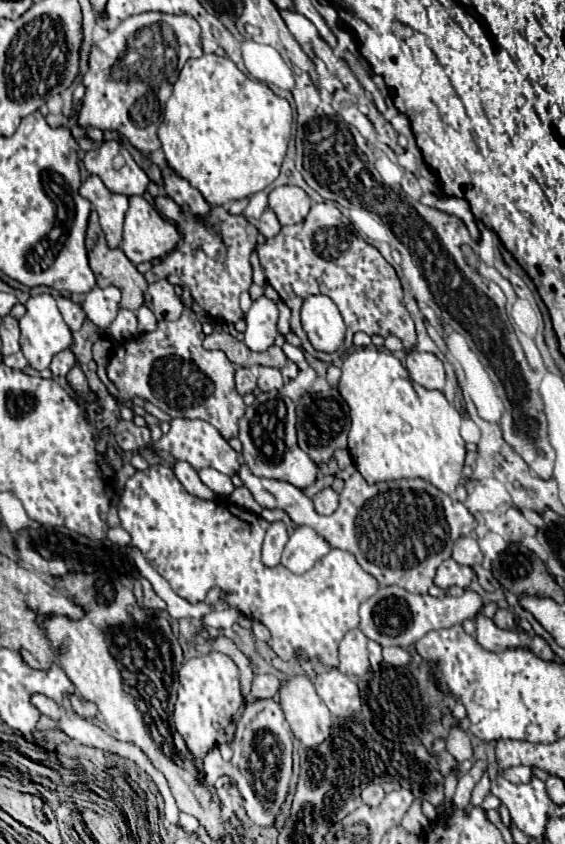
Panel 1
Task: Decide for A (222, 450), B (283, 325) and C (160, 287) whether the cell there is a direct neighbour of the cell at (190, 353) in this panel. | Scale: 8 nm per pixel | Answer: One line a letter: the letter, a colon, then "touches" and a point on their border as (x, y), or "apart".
A: touches (205, 421)
B: apart
C: touches (172, 320)

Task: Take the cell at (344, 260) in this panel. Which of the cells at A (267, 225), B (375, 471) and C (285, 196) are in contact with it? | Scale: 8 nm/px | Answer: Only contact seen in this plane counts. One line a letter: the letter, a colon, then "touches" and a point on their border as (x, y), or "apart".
A: touches (275, 234)
B: touches (345, 354)
C: touches (303, 218)

